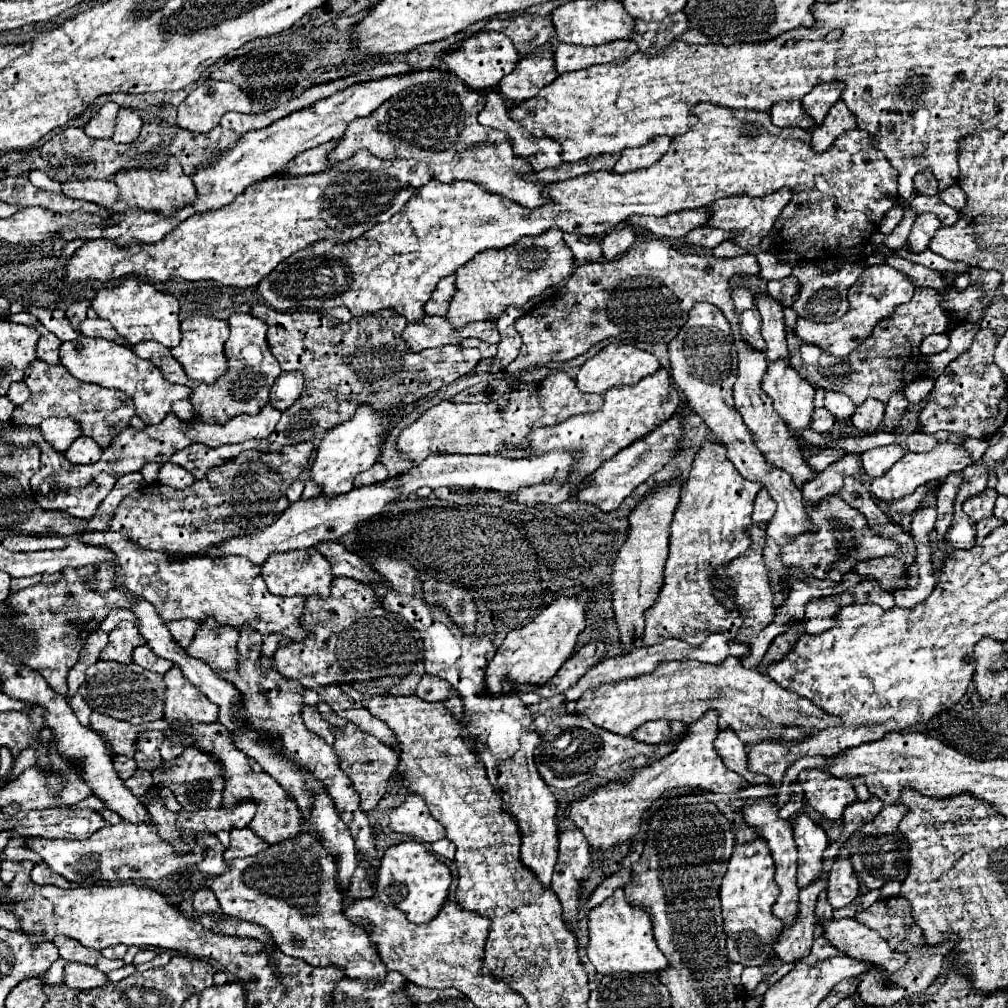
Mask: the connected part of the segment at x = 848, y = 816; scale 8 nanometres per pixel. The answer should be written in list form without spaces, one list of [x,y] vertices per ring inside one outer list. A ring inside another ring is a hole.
[[[872,797],[870,801],[856,801],[856,803],[848,805],[844,811],[844,817],[842,817],[844,831],[840,835],[840,843],[844,843],[844,839],[848,839],[848,835],[858,831],[864,823],[870,823],[882,811],[882,807],[884,807],[884,803],[876,797]]]

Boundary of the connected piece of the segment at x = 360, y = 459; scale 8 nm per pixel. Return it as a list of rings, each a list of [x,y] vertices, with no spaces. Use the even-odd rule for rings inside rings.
[[[360,405],[350,421],[332,427],[332,431],[322,437],[320,451],[316,451],[316,459],[310,469],[310,481],[314,481],[322,489],[322,495],[326,499],[332,499],[332,495],[344,495],[354,489],[352,479],[378,461],[382,441],[382,417],[384,411],[374,411],[368,405]]]

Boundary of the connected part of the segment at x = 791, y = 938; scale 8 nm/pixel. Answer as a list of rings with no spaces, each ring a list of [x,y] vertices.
[[[830,843],[828,851],[824,851],[824,879],[818,879],[816,883],[810,883],[808,887],[800,889],[800,907],[798,917],[792,925],[788,925],[782,931],[782,937],[778,939],[774,951],[784,963],[794,963],[804,959],[810,953],[812,941],[814,941],[814,905],[816,897],[822,889],[828,887],[828,871],[838,855],[840,843]]]

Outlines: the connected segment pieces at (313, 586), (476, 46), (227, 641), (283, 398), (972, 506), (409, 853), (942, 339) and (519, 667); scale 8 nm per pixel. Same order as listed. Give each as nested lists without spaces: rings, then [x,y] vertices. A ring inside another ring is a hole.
[[[310,547],[304,551],[288,551],[288,553],[270,555],[268,561],[262,565],[262,577],[268,585],[268,591],[272,591],[274,595],[288,595],[288,597],[322,595],[322,599],[328,599],[330,585],[334,579],[330,571],[330,563],[324,559],[324,555],[316,547]]]
[[[480,31],[476,35],[470,35],[462,41],[460,47],[450,49],[442,57],[442,61],[448,65],[448,69],[454,71],[468,87],[472,87],[476,91],[494,89],[500,83],[500,79],[504,77],[504,73],[510,73],[516,67],[518,59],[520,59],[520,55],[514,49],[512,41],[504,33],[498,33],[498,31]]]
[[[204,619],[196,639],[186,649],[186,655],[202,659],[212,667],[212,671],[236,669],[238,667],[238,631],[232,627],[220,627],[214,619]]]
[[[298,371],[280,373],[270,389],[270,405],[278,411],[286,411],[302,393],[302,375]]]
[[[986,489],[976,497],[970,497],[964,503],[964,513],[968,517],[972,517],[974,521],[980,521],[984,517],[992,517],[992,509],[994,509],[994,501],[996,501],[998,493],[994,489]]]
[[[406,841],[390,847],[380,863],[382,865],[378,873],[376,897],[386,905],[400,909],[412,923],[432,921],[448,899],[452,883],[450,869],[442,861],[438,861],[432,853],[428,853],[422,843],[416,841]]]
[[[940,333],[940,335],[928,335],[922,341],[920,351],[924,355],[934,355],[934,353],[942,353],[946,347],[948,347],[948,335],[946,333]]]
[[[590,595],[580,597],[560,597],[556,599],[548,609],[544,609],[532,623],[526,627],[512,631],[506,635],[504,643],[498,647],[494,659],[488,663],[486,677],[484,677],[484,689],[488,695],[500,697],[504,695],[504,681],[510,683],[512,691],[518,689],[522,683],[530,685],[544,685],[550,677],[556,675],[556,671],[564,665],[564,661],[572,655],[576,637],[584,629],[586,617],[584,609],[588,607]]]

